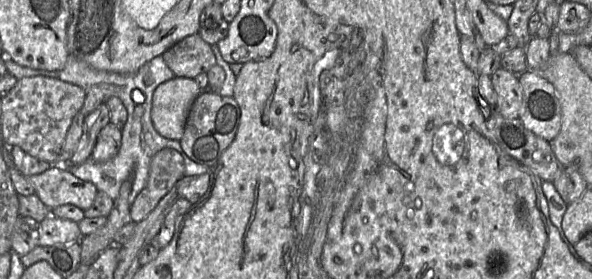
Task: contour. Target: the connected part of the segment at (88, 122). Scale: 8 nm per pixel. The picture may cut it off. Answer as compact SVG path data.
M101 103L84 117L83 133L76 151L70 158L69 165L80 165L91 159L98 134L108 123L110 123L110 113L106 103Z

